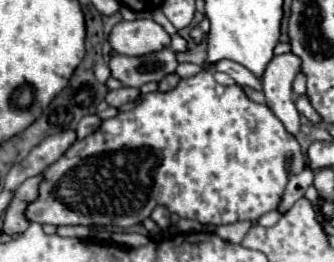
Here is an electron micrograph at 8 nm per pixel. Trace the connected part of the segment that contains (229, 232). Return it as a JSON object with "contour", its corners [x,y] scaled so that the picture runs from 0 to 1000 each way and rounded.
{"contour":[[[704,847],[704,855],[680,855],[680,863],[650,863],[644,893],[662,901],[668,916],[686,916],[698,931],[716,931],[734,908],[734,885],[751,870],[746,847]]]}

